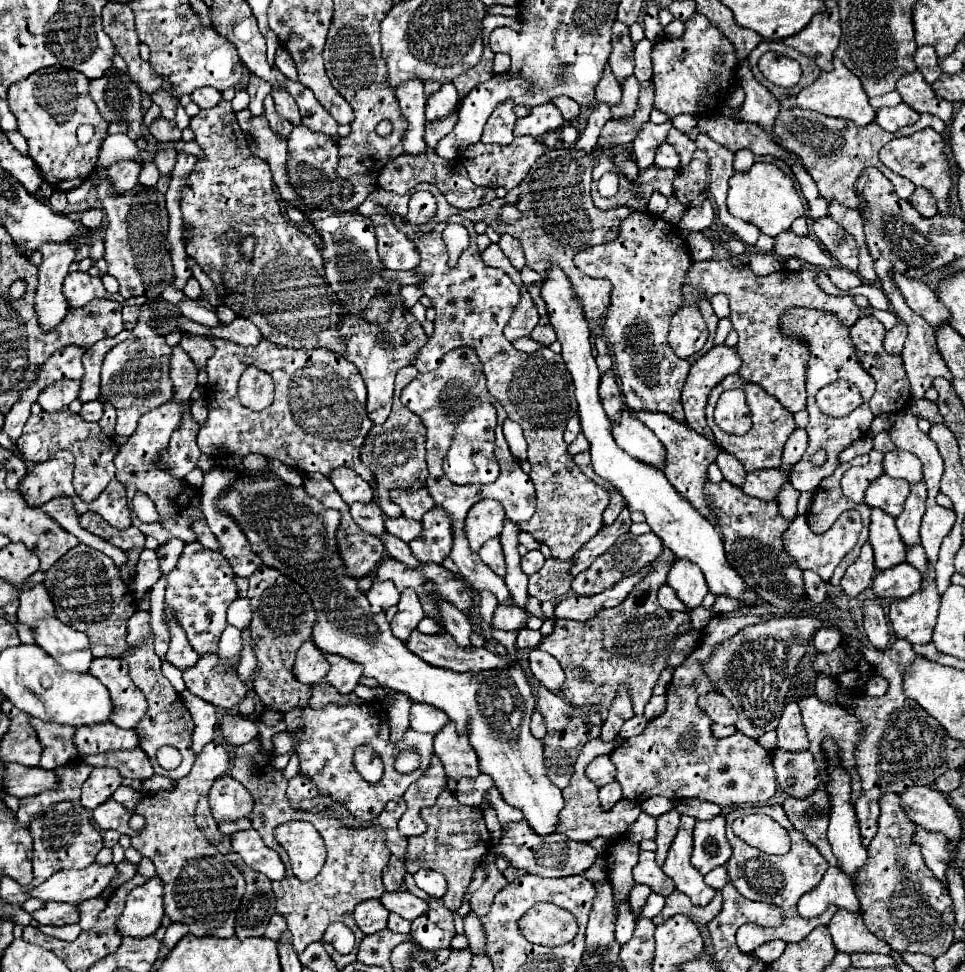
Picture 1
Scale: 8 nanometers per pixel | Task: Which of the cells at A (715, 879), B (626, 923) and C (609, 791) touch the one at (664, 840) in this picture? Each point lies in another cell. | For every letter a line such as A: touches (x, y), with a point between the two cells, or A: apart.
A: apart
B: apart
C: apart

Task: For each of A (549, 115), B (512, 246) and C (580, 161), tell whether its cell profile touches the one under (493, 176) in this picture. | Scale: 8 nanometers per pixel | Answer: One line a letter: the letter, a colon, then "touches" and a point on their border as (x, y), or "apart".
A: touches (528, 135)
B: apart
C: touches (528, 172)

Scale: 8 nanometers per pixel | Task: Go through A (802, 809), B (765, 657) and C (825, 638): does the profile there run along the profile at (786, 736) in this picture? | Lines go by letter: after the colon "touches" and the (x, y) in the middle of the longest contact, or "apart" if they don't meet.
A: apart
B: touches (779, 717)
C: apart

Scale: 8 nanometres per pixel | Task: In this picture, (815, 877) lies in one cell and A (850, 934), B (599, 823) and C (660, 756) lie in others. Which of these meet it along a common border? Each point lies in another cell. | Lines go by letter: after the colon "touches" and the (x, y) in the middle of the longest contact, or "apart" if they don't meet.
A: touches (832, 918)
B: apart
C: touches (751, 805)

